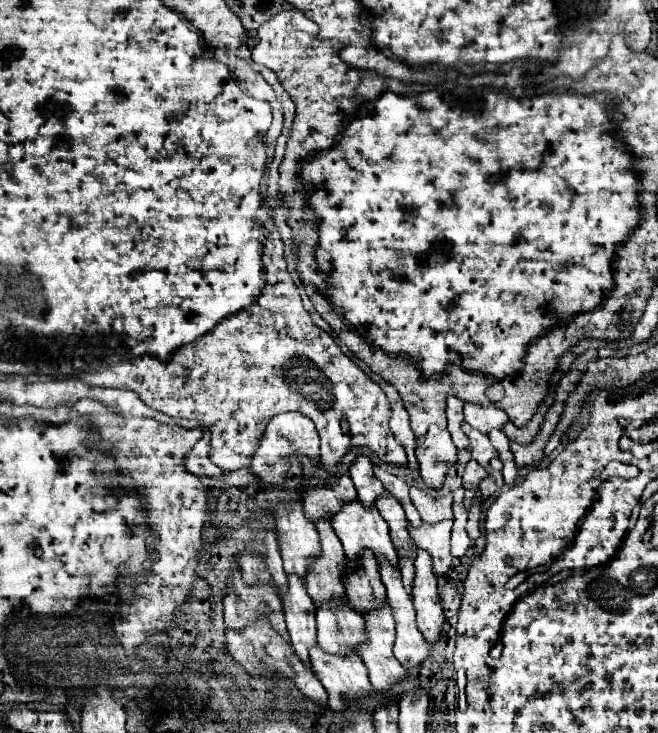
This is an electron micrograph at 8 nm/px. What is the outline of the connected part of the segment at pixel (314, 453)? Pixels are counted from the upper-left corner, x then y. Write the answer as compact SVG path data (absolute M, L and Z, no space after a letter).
M279 413L273 419L269 419L265 433L259 441L259 449L253 455L253 463L251 463L251 471L269 481L269 483L281 483L285 479L285 475L289 473L289 457L291 455L307 455L313 461L319 461L319 437L317 437L317 429L315 423L301 415L301 413Z

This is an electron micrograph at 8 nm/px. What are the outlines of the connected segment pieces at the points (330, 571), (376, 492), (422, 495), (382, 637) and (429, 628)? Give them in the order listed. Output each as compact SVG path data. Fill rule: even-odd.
M317 519L315 527L321 539L321 555L317 555L309 563L305 585L313 603L321 603L325 599L333 599L345 593L343 579L341 579L345 551L327 519Z
M357 455L355 461L353 461L351 467L349 467L349 475L351 475L353 483L355 483L359 501L365 503L365 507L373 505L375 499L381 495L383 485L381 485L381 481L375 477L371 461L369 461L365 455Z
M411 487L411 501L415 509L419 511L423 523L437 523L443 519L451 519L451 505L453 505L453 495L441 495L441 497L431 497L427 491L419 487Z
M387 601L365 613L365 643L357 647L359 657L369 669L371 685L387 691L393 683L407 677L407 671L393 655L395 619Z
M417 551L415 559L415 581L413 581L413 601L417 611L419 631L425 641L439 641L443 627L443 609L437 595L437 577L431 567L431 555L427 551Z

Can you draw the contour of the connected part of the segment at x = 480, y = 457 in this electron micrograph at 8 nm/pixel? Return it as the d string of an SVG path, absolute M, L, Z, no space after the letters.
M461 423L461 429L463 429L463 433L469 437L469 441L471 441L469 451L471 451L473 459L475 459L479 465L483 465L485 469L489 469L489 461L491 461L493 457L497 457L497 451L495 451L495 447L491 445L489 437L487 437L485 433L473 429L469 423Z

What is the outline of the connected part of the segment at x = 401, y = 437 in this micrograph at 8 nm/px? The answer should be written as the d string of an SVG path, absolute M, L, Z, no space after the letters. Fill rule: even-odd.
M365 367L365 373L367 373L377 385L381 385L381 389L387 393L387 399L389 399L389 403L391 403L389 427L391 427L395 439L397 439L397 441L405 447L405 451L407 451L407 457L409 457L409 463L407 463L407 465L409 465L411 469L417 469L417 459L415 459L415 435L413 435L413 431L411 431L411 427L409 427L409 415L407 415L407 411L405 411L405 407L403 407L403 403L401 403L401 397L399 397L399 393L397 393L397 389L395 389L391 383L383 381L379 375L375 375L369 367Z

